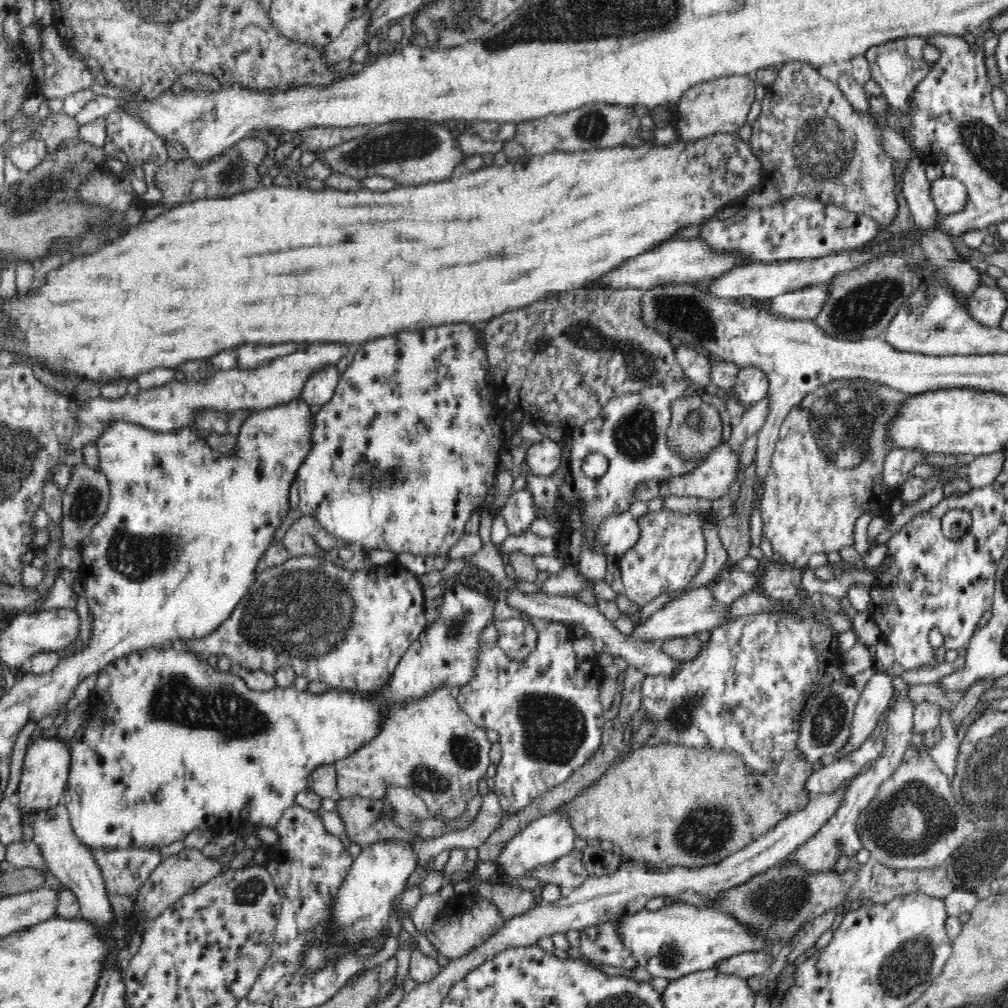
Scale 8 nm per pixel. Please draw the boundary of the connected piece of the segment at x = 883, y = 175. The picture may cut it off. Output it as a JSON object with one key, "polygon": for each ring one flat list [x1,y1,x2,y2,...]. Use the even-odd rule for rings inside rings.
{"polygon":[[804,61,783,63,776,80,767,87,761,113,751,126,754,153,762,161,762,172,783,197,802,195,824,204,862,213,876,221,878,230,887,229,898,214,893,158,880,147,880,131,870,117,856,113,836,83,822,77]]}

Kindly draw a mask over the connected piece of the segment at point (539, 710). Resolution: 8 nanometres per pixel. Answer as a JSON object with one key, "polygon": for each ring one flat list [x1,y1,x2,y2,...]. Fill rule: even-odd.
{"polygon":[[498,599,491,622,479,635,475,674,470,682,456,688,456,700,470,720,483,729,490,728,498,732,502,758,496,766,494,790,504,812,514,815,546,792,552,791,552,788,566,782,574,771,591,760,600,748,601,734,604,732,605,718,602,717,602,702,598,692,601,679,594,675,587,659,581,659,573,650,573,644,558,640,558,623,550,619,534,618],[511,618,522,619,536,629,536,646,524,660,510,659,497,643,498,635,493,622]]}

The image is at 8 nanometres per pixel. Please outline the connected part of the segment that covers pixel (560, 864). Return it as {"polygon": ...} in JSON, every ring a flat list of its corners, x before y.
{"polygon":[[574,848,556,862,544,865,529,874,538,878,542,885,546,883,556,884,565,892,576,890,590,876,582,857,582,849]]}

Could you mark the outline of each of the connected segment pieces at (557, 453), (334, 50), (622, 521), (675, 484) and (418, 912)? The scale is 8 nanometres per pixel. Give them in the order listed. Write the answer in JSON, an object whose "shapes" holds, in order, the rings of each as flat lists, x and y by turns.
{"shapes":[[[544,438,528,448,525,456,529,470,540,476,550,476,561,462,561,442]],[[370,13,348,22,340,36,324,47,325,62,334,66,341,60,349,59,360,44,368,39,366,36,368,20]],[[630,512,615,513,605,517,597,529,597,546,606,554,624,555,637,544,640,525]],[[728,443,720,445,706,456,695,473,672,477,660,484,658,497,664,502,671,494,708,499,724,496,738,472,738,459]],[[446,884,434,894,421,896,420,901,411,912,411,918,418,930,426,932,432,928,444,905,454,896,454,887,452,884]]]}

